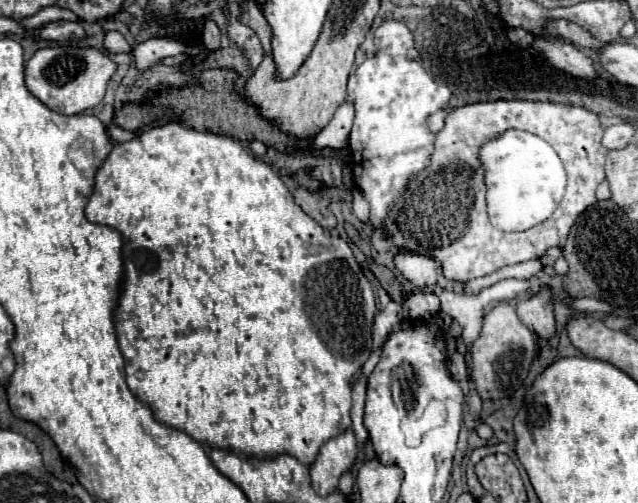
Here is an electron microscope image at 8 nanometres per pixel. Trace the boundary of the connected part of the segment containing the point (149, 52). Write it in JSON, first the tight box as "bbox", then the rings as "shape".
{"bbox":[133,39,185,69],"shape":[[[149,39],[149,41],[139,43],[139,45],[133,49],[133,55],[135,55],[137,67],[139,67],[139,69],[147,69],[147,67],[151,67],[155,61],[165,59],[165,57],[169,57],[169,55],[183,53],[183,51],[185,51],[185,43],[181,43],[181,41]]]}

